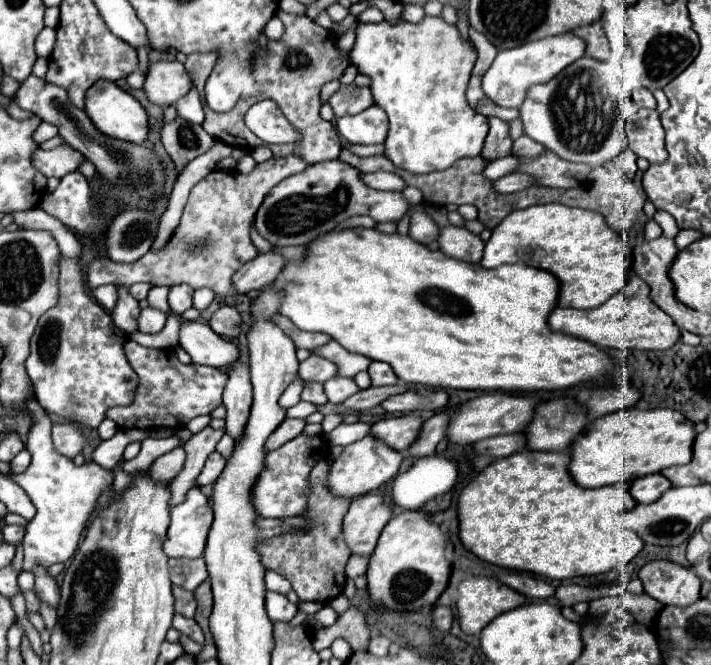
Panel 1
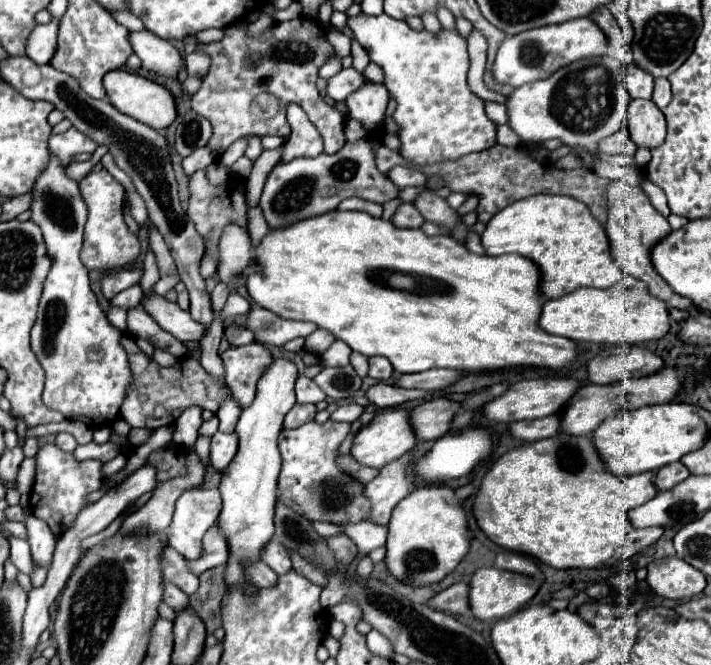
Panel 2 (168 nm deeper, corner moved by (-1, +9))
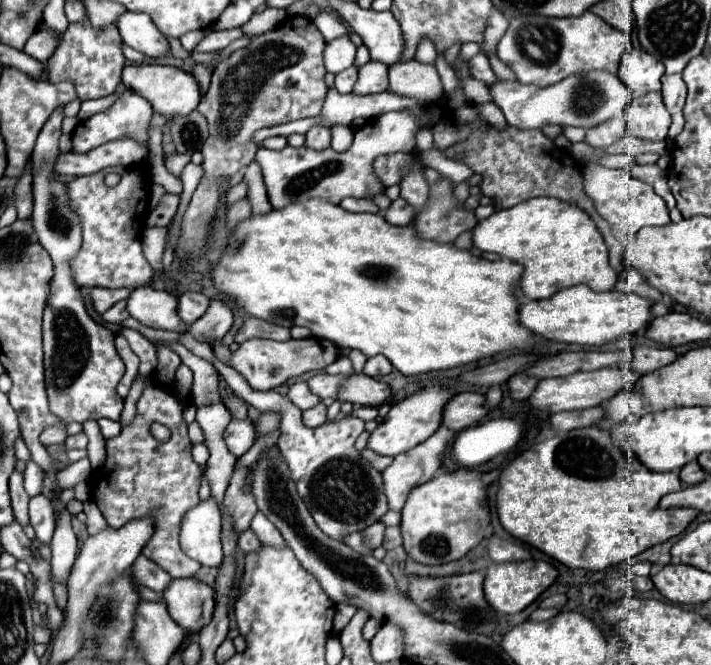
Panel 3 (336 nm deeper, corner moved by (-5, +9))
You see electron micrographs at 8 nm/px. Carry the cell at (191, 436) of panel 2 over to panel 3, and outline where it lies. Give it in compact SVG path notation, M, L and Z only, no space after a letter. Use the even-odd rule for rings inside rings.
M166 343L168 347L174 347L174 351L180 355L182 363L188 365L194 373L194 383L192 383L192 403L196 407L204 407L210 403L220 401L220 391L218 391L218 371L204 359L196 357L190 353L182 343Z

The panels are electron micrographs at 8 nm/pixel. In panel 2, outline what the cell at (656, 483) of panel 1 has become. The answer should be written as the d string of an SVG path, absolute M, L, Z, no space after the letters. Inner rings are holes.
M676 461L676 463L670 463L670 465L662 467L658 471L654 483L658 485L660 491L666 491L666 489L672 489L674 485L682 483L686 477L690 477L690 471L680 461Z

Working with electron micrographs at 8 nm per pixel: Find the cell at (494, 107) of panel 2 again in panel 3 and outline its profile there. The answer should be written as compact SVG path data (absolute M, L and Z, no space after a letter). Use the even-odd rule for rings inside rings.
M470 77L470 79L464 79L462 85L464 85L464 91L466 91L466 97L472 103L476 103L476 105L492 103L492 95L490 95L490 91L488 91L488 87L484 83L480 83L480 81Z

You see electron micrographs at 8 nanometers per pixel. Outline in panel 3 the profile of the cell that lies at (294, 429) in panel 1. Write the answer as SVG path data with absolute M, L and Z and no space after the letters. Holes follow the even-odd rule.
M318 403L316 407L308 409L302 413L302 421L306 427L318 427L326 421L326 405L324 403Z

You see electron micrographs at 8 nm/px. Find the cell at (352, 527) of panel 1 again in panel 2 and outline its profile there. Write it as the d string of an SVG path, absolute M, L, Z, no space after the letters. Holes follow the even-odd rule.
M414 451L404 453L394 463L382 467L378 477L366 485L364 495L372 501L372 513L368 517L370 521L378 525L388 525L392 509L412 489L412 475L408 473L412 461L414 461Z

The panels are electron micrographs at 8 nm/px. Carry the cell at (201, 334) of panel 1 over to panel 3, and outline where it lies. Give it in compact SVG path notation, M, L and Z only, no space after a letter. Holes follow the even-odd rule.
M154 287L134 289L128 297L128 311L134 319L138 319L148 327L176 333L188 331L188 325L178 317L176 295L164 289L154 289Z

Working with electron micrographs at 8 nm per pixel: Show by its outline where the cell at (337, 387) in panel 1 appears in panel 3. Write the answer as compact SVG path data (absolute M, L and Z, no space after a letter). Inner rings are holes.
M318 373L318 375L314 375L314 377L308 381L308 385L310 385L310 391L314 391L320 399L326 399L326 397L336 399L338 393L340 393L342 383L344 383L348 377L350 377L350 375Z

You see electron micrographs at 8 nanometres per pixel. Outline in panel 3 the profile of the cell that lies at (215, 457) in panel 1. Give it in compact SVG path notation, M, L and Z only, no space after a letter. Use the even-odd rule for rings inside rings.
M234 419L234 421L230 421L230 425L224 431L224 441L228 445L228 451L234 457L244 455L252 447L252 443L256 441L254 423L250 419L244 419L244 421Z

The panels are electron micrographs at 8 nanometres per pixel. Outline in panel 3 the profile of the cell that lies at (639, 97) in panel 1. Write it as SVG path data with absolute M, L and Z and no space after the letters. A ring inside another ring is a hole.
M630 49L622 55L618 77L634 97L660 91L660 77L664 75L662 63L642 49Z

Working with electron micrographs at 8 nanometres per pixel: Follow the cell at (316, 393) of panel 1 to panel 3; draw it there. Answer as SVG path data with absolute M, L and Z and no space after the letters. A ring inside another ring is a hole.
M306 381L294 383L294 385L290 387L290 391L288 391L288 397L290 397L290 401L292 401L294 405L298 405L302 411L304 411L304 409L310 409L310 407L314 407L314 405L320 403L318 395L314 395L314 393L310 391L310 387L308 387Z

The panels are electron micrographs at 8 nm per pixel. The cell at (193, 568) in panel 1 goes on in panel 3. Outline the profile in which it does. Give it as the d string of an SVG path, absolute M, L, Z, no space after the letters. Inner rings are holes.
M236 469L234 471L234 475L230 479L230 485L226 489L224 501L222 501L222 507L232 521L232 527L234 527L236 535L244 533L250 527L250 521L258 511L256 503L254 503L254 497L242 495L242 483L246 479L246 471L248 469Z

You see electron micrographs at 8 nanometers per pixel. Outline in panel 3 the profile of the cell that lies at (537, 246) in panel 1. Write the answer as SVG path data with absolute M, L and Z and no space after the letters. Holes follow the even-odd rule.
M534 197L530 201L522 201L510 209L496 211L488 219L480 221L472 229L472 243L480 251L492 251L500 257L506 257L510 261L524 265L524 275L520 289L530 299L548 299L554 293L558 293L564 287L572 285L588 285L594 291L610 291L616 287L618 273L608 263L608 247L600 231L596 229L594 221L586 211L582 211L576 205L570 205L566 201L558 201L554 197Z

